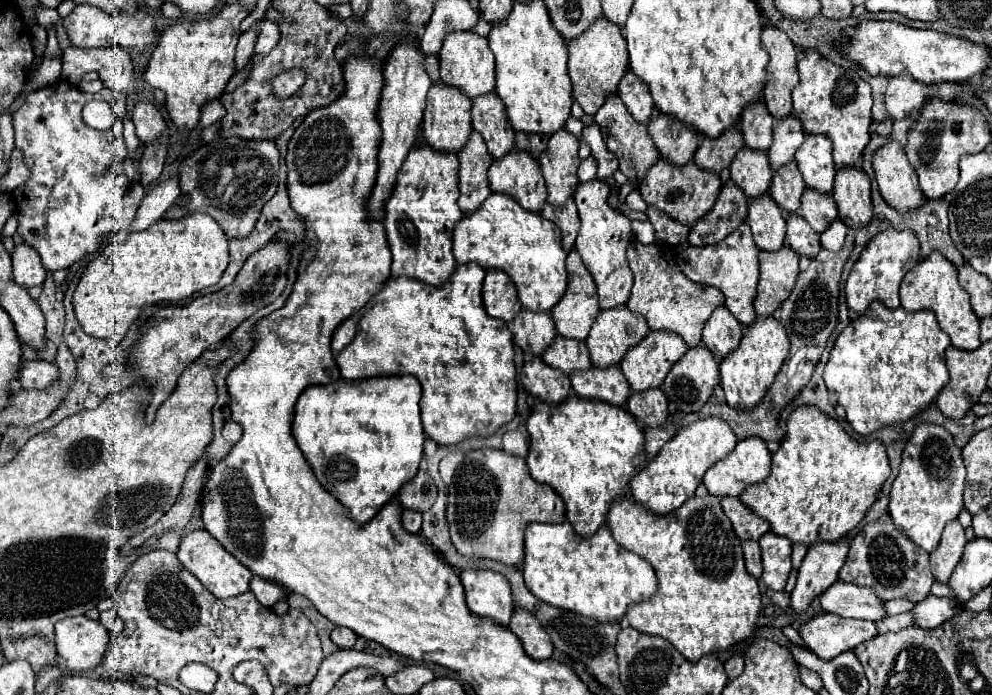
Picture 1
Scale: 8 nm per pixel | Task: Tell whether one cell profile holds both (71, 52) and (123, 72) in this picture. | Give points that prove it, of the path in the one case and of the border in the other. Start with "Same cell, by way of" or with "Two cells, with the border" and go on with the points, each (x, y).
Same cell, by way of (126, 64)

